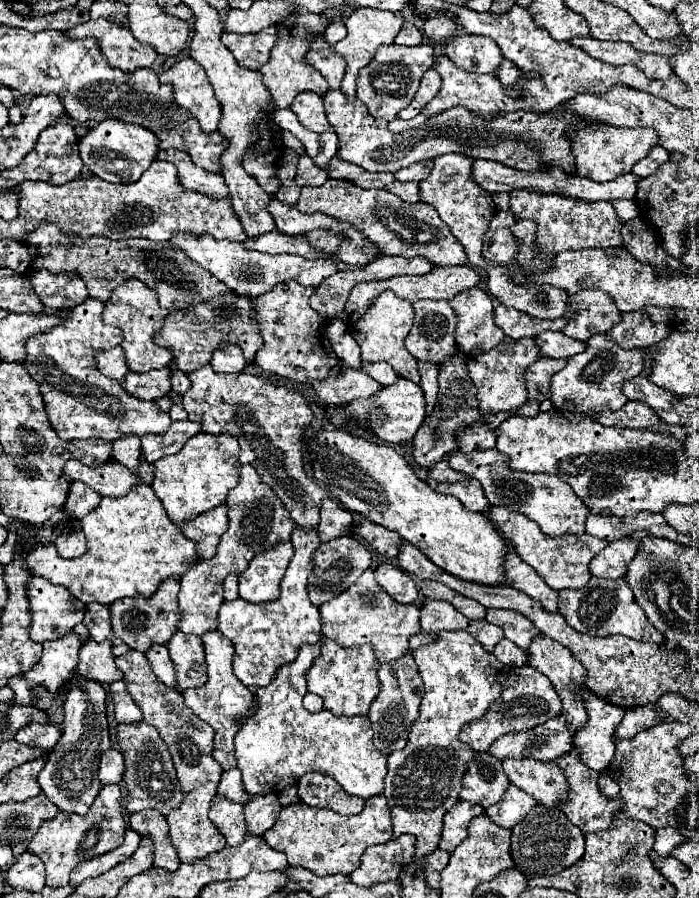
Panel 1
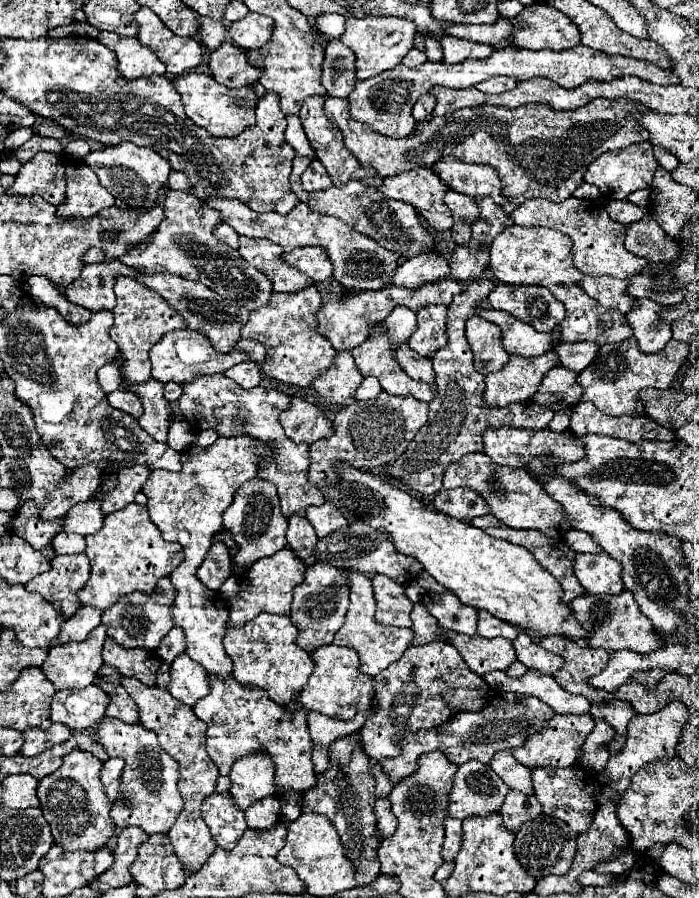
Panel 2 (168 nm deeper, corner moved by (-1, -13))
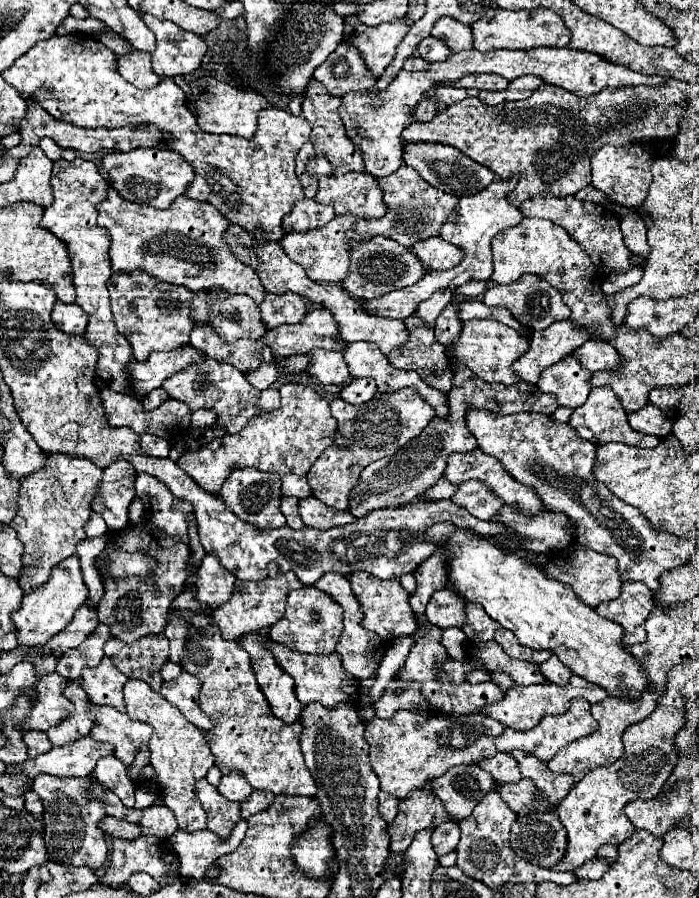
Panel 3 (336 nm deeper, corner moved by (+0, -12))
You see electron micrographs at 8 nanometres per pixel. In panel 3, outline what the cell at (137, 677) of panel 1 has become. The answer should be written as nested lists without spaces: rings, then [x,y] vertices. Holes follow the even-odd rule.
[[[132,679],[124,685],[124,701],[130,719],[148,723],[154,729],[150,737],[150,765],[154,767],[158,783],[164,791],[164,805],[174,811],[178,827],[190,833],[206,829],[206,813],[198,797],[194,795],[194,783],[198,779],[204,779],[208,769],[214,765],[214,757],[208,749],[204,733],[196,729],[190,721],[186,721],[176,705],[168,703],[160,693],[152,691],[150,685],[142,681]]]

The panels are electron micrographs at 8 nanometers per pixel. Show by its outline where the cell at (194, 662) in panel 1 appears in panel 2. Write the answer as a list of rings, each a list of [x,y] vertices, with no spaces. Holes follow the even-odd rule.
[[[179,654],[171,664],[169,694],[187,706],[195,706],[209,692],[209,674],[187,654]]]

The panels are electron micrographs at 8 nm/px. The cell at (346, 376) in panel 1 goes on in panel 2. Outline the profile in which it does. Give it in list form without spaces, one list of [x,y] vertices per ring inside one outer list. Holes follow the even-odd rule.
[[[337,352],[331,368],[315,378],[313,388],[323,396],[329,404],[345,406],[349,400],[355,400],[355,390],[361,386],[363,376],[355,366],[351,352]]]

